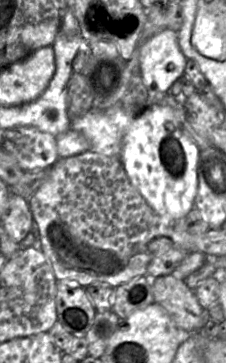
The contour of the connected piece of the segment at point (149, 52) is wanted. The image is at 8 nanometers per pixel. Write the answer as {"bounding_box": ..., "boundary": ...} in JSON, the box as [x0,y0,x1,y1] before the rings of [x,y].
{"bounding_box":[137,29,187,93],"boundary":[[[165,29],[153,35],[151,38],[147,39],[138,46],[137,54],[142,81],[148,89],[162,93],[168,93],[171,85],[177,81],[184,73],[187,59],[178,46],[177,32],[173,30]]]}

